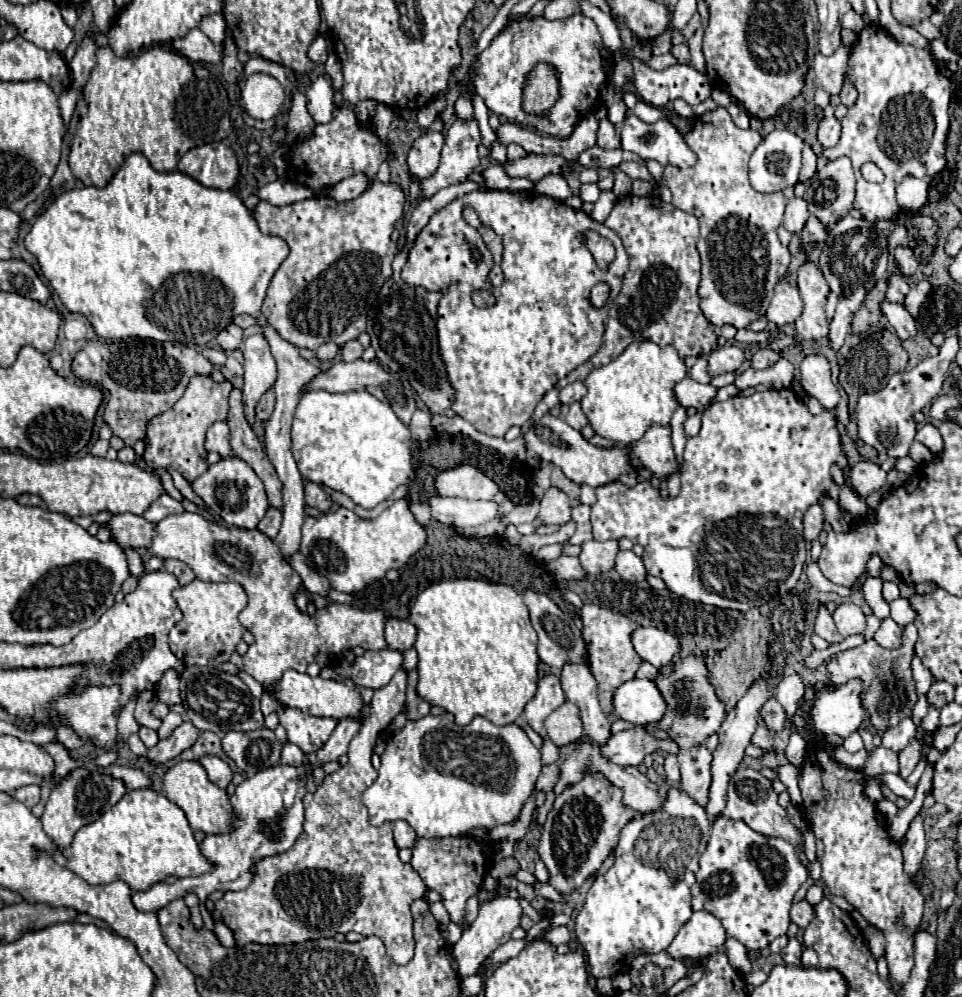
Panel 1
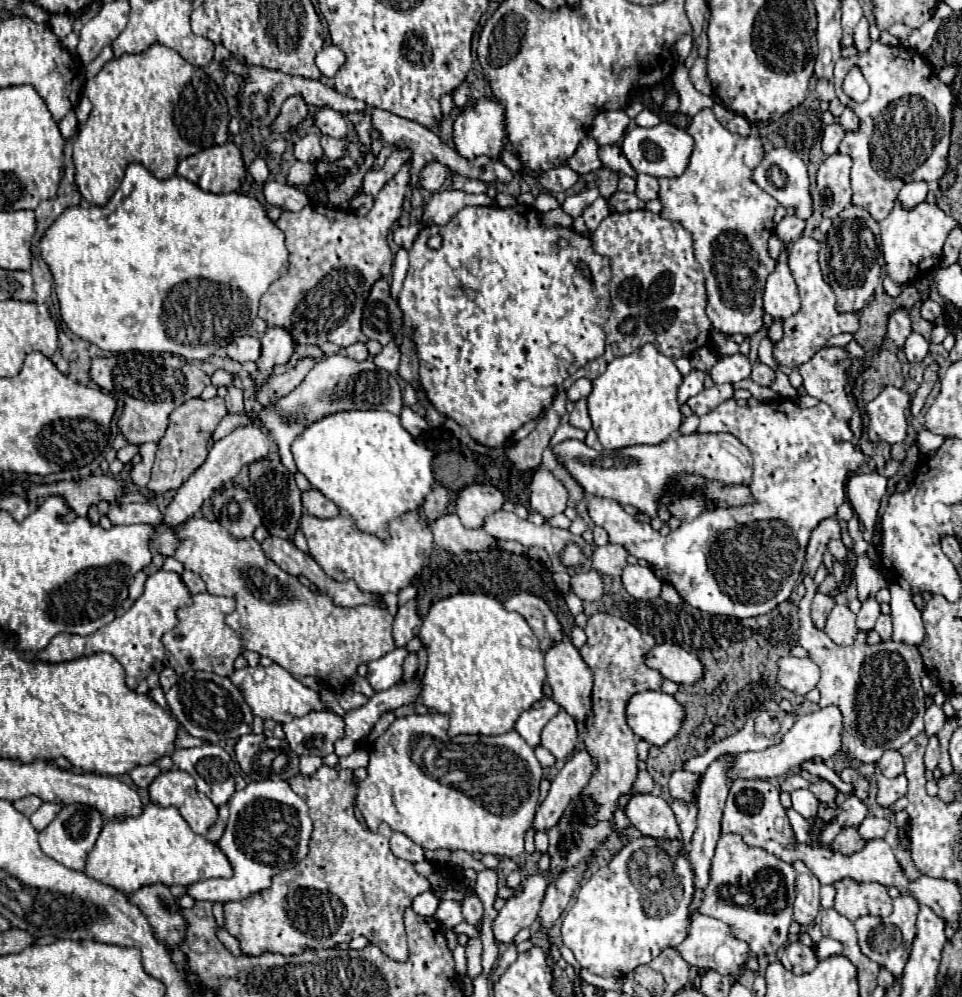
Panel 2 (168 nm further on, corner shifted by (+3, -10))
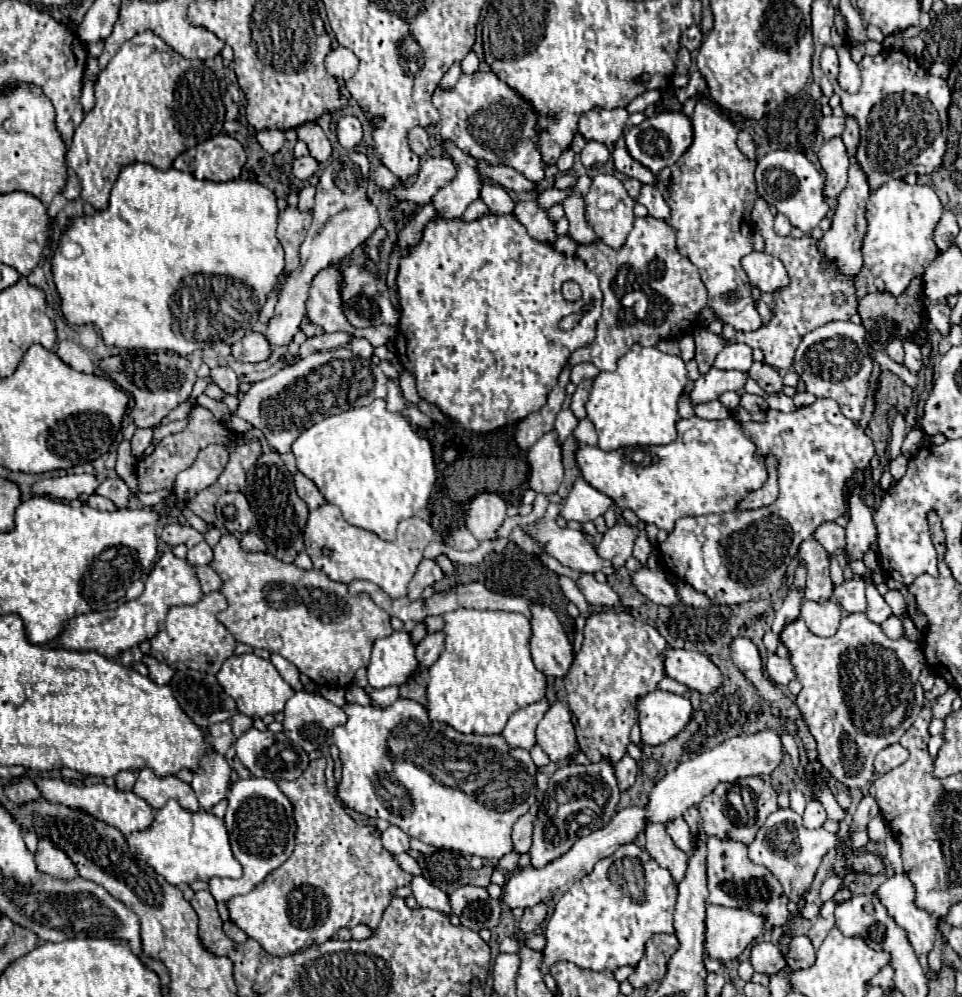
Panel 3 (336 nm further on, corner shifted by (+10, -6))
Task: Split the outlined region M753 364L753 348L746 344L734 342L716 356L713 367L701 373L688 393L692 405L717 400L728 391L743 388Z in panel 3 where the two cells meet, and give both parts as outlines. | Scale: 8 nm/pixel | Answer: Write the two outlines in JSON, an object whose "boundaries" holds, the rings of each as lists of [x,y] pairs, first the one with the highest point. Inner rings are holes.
{"boundaries":[[[[734,342],[716,356],[713,368],[717,370],[735,370],[737,372],[747,373],[753,364],[753,348],[746,344]]],[[[710,368],[709,371],[701,373],[694,383],[694,388],[688,393],[692,405],[717,400],[728,391],[737,391],[743,388],[749,375],[735,370],[717,370]]]]}

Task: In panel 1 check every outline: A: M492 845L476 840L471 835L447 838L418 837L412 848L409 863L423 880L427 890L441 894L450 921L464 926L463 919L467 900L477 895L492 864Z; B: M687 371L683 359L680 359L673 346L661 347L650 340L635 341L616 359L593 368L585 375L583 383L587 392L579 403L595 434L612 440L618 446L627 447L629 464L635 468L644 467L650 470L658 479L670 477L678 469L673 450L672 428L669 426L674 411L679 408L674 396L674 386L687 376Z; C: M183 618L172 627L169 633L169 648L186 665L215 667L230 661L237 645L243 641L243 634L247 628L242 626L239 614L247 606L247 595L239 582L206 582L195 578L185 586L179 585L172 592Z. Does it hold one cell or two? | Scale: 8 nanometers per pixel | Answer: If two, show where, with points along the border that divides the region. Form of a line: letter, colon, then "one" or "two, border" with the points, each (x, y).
A: one
B: two, border (668, 425), (650, 425), (642, 437), (626, 446)
C: one

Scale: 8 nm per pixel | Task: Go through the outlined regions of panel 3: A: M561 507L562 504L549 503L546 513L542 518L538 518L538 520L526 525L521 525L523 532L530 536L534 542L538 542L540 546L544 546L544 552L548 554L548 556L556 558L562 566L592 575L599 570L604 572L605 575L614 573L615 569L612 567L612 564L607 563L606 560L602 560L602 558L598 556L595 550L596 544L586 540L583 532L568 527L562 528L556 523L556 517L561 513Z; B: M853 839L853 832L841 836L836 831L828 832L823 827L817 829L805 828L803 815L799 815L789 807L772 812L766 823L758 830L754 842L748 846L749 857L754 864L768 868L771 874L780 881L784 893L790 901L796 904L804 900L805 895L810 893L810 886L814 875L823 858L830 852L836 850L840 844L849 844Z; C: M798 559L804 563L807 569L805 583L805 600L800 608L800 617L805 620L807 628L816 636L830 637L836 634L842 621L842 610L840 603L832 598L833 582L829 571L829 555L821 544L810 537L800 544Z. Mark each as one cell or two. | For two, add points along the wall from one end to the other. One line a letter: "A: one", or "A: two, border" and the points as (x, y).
A: one
B: one
C: two, border (831, 598), (819, 603), (810, 599), (805, 600)

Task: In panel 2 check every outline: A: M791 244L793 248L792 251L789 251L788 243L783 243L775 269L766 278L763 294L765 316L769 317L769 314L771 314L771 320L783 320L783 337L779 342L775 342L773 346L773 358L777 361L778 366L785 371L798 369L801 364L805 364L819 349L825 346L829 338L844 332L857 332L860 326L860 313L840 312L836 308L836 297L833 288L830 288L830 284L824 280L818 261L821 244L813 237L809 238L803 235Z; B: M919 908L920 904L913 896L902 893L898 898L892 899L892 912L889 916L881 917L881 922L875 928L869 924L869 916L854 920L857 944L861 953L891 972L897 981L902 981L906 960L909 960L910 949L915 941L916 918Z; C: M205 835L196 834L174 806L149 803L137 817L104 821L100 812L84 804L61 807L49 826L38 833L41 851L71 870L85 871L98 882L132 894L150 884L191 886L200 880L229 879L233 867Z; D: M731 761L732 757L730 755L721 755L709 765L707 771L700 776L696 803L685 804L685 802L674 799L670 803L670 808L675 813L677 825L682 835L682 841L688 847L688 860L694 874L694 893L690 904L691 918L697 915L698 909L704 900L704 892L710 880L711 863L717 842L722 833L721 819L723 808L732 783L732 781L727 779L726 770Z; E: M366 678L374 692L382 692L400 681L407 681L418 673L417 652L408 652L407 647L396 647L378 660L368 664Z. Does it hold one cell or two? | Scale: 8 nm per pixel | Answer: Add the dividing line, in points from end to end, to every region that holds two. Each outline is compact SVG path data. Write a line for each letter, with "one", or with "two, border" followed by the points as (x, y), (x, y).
A: two, border (791, 251), (787, 257), (787, 265), (796, 284), (800, 302), (798, 309), (783, 321)
B: one
C: two, border (104, 821), (98, 836), (88, 852), (84, 870)
D: two, border (696, 803), (696, 827), (688, 847)
E: two, border (409, 652), (402, 664), (402, 680)

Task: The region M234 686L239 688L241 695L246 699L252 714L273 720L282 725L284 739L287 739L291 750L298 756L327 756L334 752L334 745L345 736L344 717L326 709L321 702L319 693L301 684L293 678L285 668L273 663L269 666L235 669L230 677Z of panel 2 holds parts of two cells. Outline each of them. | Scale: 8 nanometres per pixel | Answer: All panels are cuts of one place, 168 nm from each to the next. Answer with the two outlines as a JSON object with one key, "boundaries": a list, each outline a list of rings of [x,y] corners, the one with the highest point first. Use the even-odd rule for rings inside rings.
{"boundaries":[[[[276,663],[269,666],[257,665],[255,667],[247,665],[246,668],[235,669],[230,679],[246,699],[252,714],[264,721],[271,719],[282,725],[290,722],[293,718],[305,716],[312,710],[326,709],[318,692],[301,684],[300,680],[293,678],[285,668]]],[[[329,709],[312,710],[305,716],[293,718],[290,722],[282,724],[284,739],[287,739],[291,750],[298,756],[327,756],[334,752],[334,745],[345,736],[344,717],[334,714]]]]}

